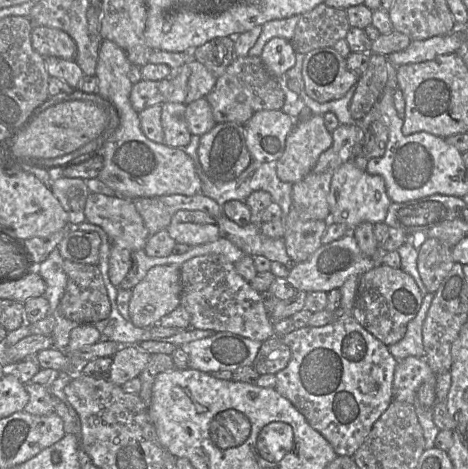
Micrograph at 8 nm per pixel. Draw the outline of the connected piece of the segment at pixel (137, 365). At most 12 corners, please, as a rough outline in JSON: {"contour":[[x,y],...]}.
{"contour":[[121,346],[112,357],[109,380],[116,385],[138,377],[151,354]]}

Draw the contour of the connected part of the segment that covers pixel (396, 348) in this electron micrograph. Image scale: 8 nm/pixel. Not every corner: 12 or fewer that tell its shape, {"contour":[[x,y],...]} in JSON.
{"contour":[[434,295],[423,297],[404,337],[388,345],[397,361],[425,358],[422,328]]}

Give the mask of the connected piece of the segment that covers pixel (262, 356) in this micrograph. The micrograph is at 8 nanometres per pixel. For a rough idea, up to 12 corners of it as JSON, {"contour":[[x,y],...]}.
{"contour":[[282,336],[262,342],[252,366],[260,375],[288,365],[290,348]]}

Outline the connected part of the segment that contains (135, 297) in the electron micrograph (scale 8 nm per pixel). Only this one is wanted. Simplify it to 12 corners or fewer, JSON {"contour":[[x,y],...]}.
{"contour":[[154,266],[129,314],[148,329],[180,305],[180,267]]}

